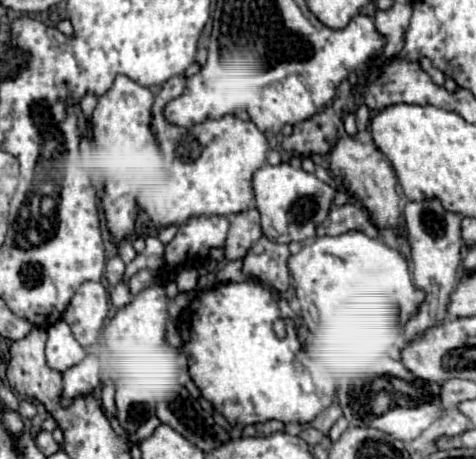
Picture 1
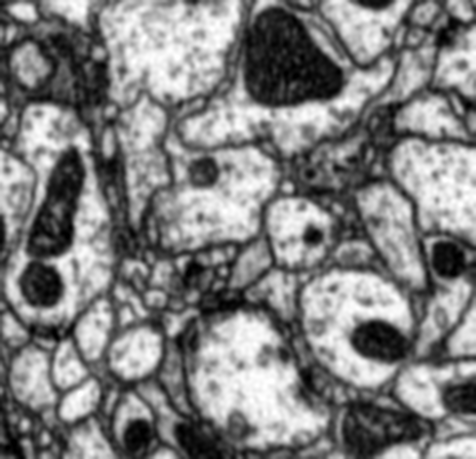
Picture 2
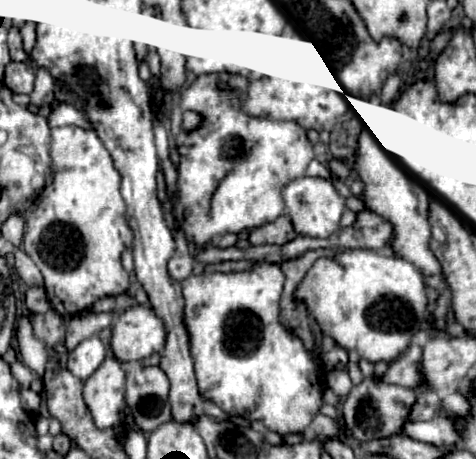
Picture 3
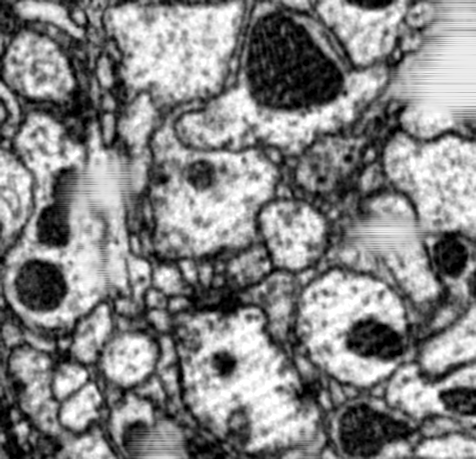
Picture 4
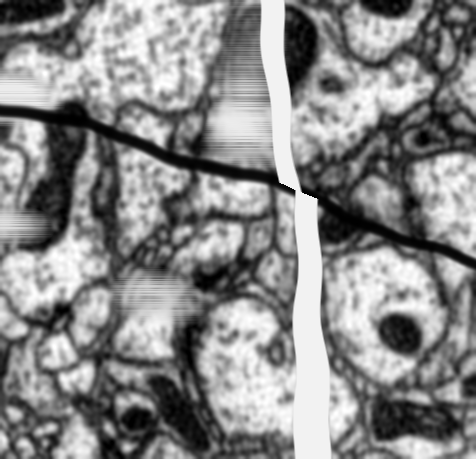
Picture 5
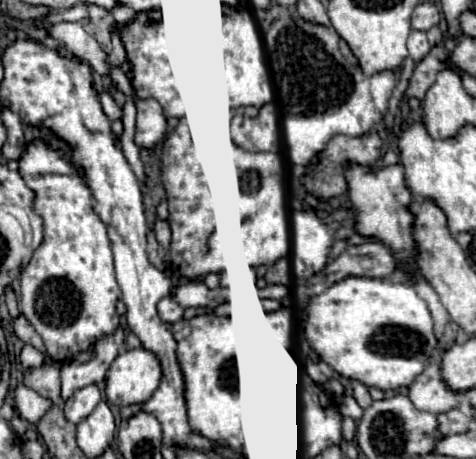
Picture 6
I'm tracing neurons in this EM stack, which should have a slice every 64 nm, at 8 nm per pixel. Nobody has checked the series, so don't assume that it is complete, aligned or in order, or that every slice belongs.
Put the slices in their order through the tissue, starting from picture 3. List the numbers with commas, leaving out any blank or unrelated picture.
3, 6, 4, 2, 1, 5

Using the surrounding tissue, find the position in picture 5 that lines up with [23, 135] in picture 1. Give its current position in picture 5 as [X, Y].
[33, 132]

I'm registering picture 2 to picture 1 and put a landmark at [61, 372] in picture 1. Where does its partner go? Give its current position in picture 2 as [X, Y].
[65, 384]

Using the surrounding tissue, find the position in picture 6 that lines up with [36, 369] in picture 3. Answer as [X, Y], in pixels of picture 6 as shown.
[32, 424]

